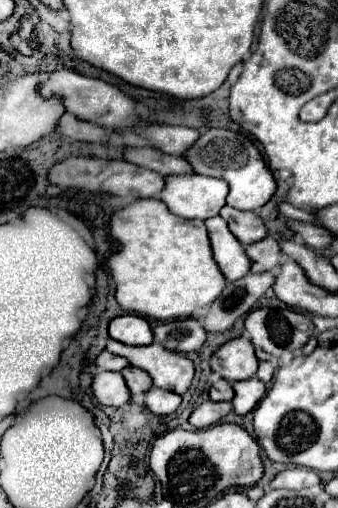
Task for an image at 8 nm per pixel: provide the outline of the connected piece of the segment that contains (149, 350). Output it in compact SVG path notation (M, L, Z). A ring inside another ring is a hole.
M109 340L107 350L127 358L133 366L145 370L153 378L153 386L171 390L175 394L185 394L193 380L193 362L179 354L165 350L159 344L149 346L127 346Z

